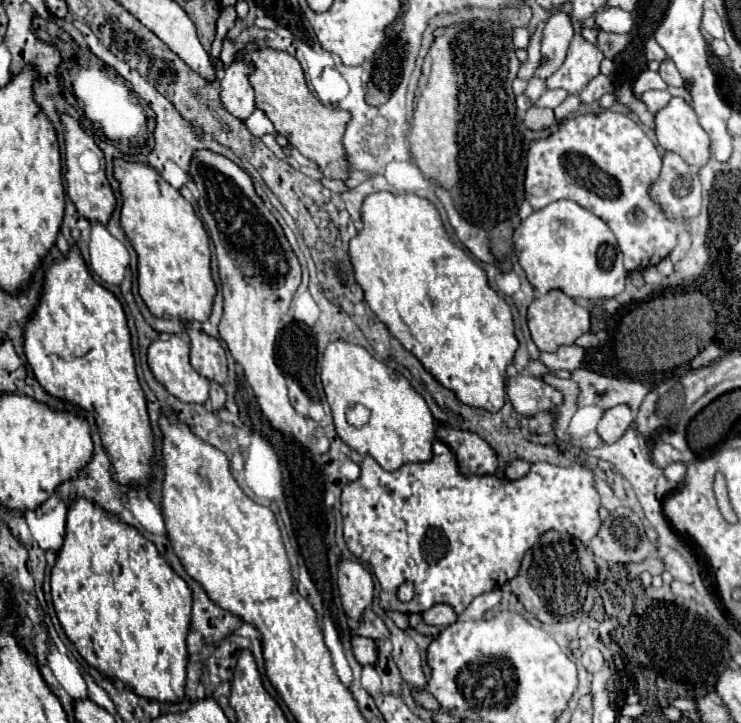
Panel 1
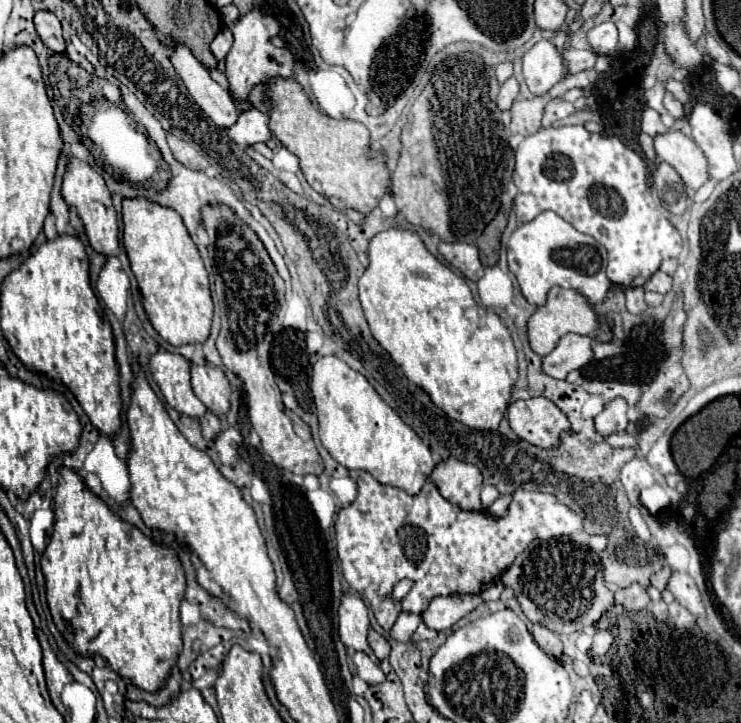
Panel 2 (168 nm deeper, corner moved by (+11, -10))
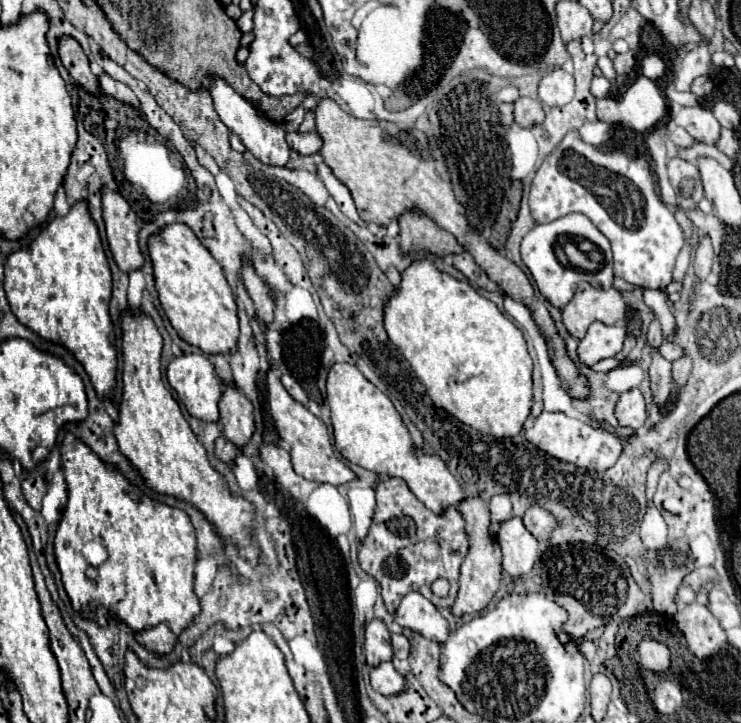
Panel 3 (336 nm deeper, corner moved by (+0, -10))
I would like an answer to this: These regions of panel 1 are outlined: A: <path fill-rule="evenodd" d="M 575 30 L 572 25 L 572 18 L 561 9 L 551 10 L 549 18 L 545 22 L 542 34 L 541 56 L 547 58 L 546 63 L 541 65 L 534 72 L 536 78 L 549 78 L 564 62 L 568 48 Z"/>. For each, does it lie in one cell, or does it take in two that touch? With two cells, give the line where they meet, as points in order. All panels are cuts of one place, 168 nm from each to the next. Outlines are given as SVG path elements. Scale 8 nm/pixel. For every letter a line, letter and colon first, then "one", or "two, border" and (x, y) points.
A: one

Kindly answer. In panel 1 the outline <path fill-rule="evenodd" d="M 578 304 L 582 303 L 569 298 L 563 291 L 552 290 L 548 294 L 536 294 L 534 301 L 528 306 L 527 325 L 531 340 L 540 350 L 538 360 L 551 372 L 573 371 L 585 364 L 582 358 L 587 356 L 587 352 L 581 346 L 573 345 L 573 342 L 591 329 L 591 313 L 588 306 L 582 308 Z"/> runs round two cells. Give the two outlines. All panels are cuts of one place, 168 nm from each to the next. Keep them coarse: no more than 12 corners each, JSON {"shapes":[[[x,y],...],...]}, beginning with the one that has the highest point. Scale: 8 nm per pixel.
{"shapes":[[[561,290],[528,306],[531,340],[554,352],[591,329],[588,308]],[[560,346],[541,352],[538,360],[551,372],[584,366],[581,346]]]}

